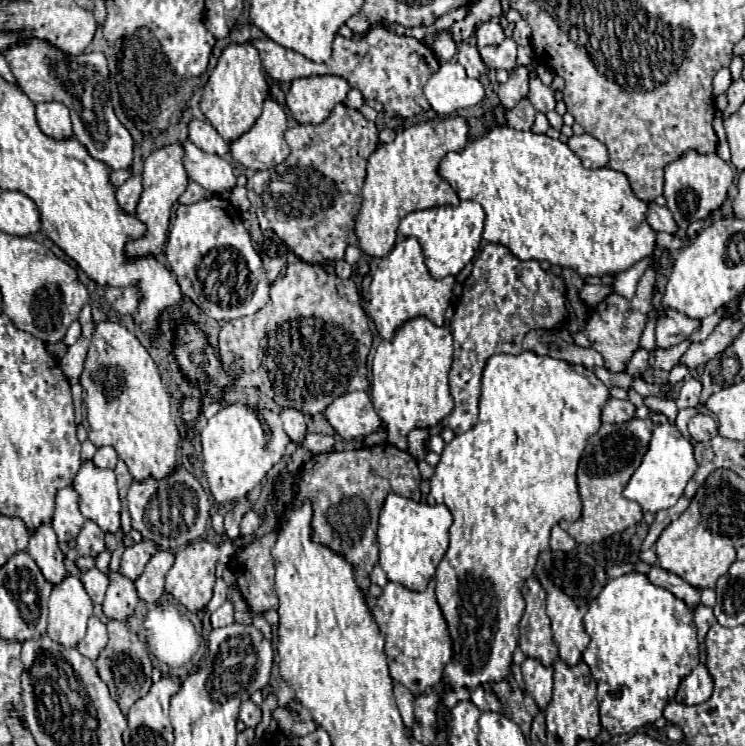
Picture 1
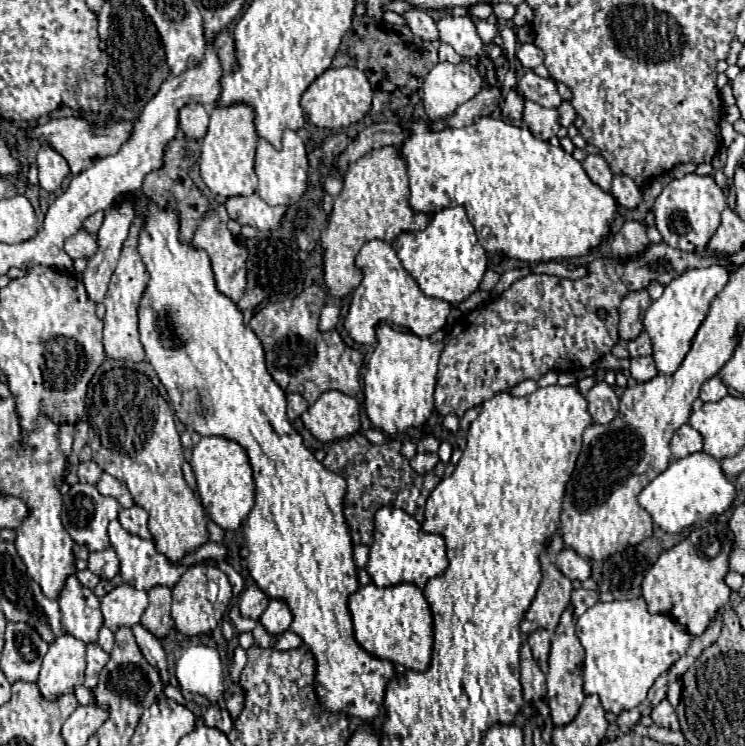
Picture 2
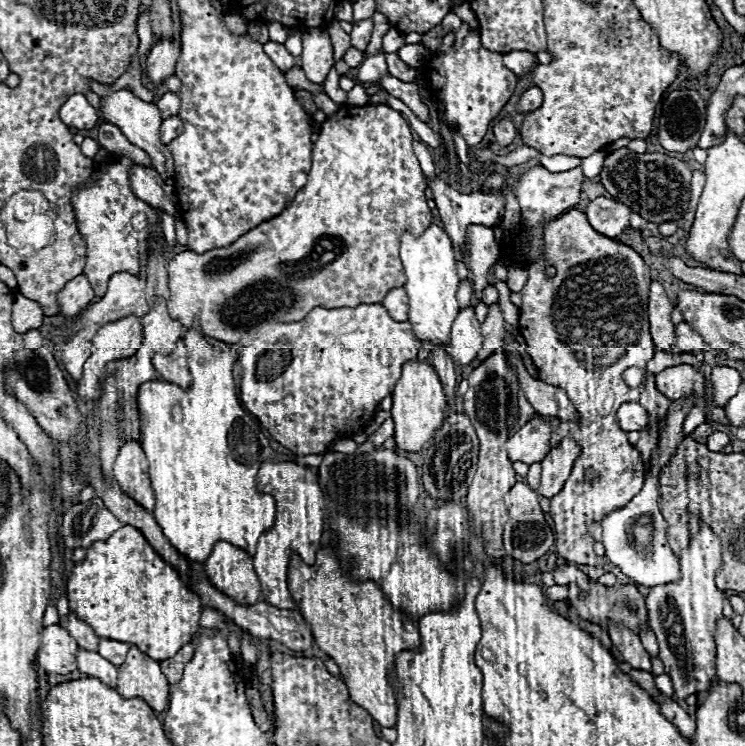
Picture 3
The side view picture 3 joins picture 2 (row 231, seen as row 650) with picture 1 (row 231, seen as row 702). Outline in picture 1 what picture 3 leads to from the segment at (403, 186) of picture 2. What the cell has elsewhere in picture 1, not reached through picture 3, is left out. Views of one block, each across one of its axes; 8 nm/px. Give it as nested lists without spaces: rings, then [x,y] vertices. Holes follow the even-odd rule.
[[[450,116],[414,124],[396,134],[390,144],[380,144],[368,158],[368,174],[362,188],[362,208],[356,218],[356,236],[360,248],[372,256],[386,256],[396,240],[400,220],[414,212],[432,206],[452,204],[460,200],[452,186],[438,174],[438,164],[448,152],[460,152],[468,144],[470,126],[462,116]]]

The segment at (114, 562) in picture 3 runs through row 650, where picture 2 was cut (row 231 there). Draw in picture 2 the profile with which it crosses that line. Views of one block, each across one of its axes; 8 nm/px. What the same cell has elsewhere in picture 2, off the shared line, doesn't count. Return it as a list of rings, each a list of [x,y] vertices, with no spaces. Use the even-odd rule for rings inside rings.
[[[142,194],[138,196],[138,200],[148,208],[146,210],[146,216],[148,216],[148,222],[146,226],[142,228],[140,232],[140,244],[138,244],[138,252],[146,264],[146,270],[150,274],[150,282],[148,282],[148,288],[144,290],[142,294],[142,300],[140,300],[140,308],[138,308],[138,320],[140,320],[140,340],[142,340],[142,346],[146,350],[146,358],[148,362],[154,366],[160,382],[166,386],[168,390],[168,396],[172,400],[172,406],[174,406],[174,412],[178,416],[178,420],[190,428],[194,428],[200,436],[226,436],[238,444],[244,446],[248,458],[250,458],[250,464],[252,464],[252,470],[254,470],[254,482],[256,482],[256,502],[254,502],[254,508],[250,510],[246,522],[244,522],[244,540],[246,540],[246,546],[248,546],[248,570],[250,570],[250,576],[254,578],[256,586],[268,596],[268,598],[278,598],[278,600],[284,600],[294,616],[292,624],[290,624],[290,630],[294,634],[298,634],[302,638],[302,644],[312,652],[314,660],[316,660],[316,676],[314,676],[314,692],[320,700],[320,706],[324,706],[328,712],[342,712],[346,716],[356,716],[360,718],[362,722],[374,722],[376,718],[384,716],[384,694],[386,694],[386,684],[390,682],[390,678],[394,676],[394,664],[390,660],[382,660],[382,658],[376,658],[372,654],[368,654],[354,638],[354,626],[352,626],[352,616],[350,616],[350,610],[348,610],[348,598],[360,588],[360,582],[358,582],[358,576],[356,576],[356,564],[354,564],[354,558],[352,558],[352,540],[350,540],[350,534],[348,534],[348,526],[346,526],[346,520],[344,520],[344,512],[342,512],[342,502],[344,502],[344,490],[346,490],[346,482],[340,474],[334,474],[330,470],[326,470],[322,466],[322,462],[318,462],[314,458],[314,454],[302,444],[302,436],[292,428],[292,424],[288,422],[288,416],[286,416],[286,394],[284,390],[280,390],[280,386],[276,386],[276,382],[272,380],[272,376],[268,374],[266,370],[266,362],[264,362],[264,350],[262,350],[262,344],[260,340],[256,338],[256,334],[244,326],[244,320],[242,320],[242,312],[238,310],[238,306],[224,294],[220,294],[216,290],[216,282],[214,282],[214,274],[212,274],[212,266],[210,266],[210,258],[208,254],[204,254],[202,250],[196,250],[188,244],[182,244],[180,238],[178,238],[178,222],[176,222],[176,214],[172,214],[172,210],[156,210],[156,206],[152,206],[152,202],[148,202],[148,198],[144,198]]]

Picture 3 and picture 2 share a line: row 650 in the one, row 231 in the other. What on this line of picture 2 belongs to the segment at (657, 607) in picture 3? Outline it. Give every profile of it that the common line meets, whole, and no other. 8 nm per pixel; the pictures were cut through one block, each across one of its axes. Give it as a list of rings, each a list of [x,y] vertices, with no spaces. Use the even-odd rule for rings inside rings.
[[[692,172],[682,178],[674,178],[656,198],[654,204],[656,228],[668,246],[684,252],[694,252],[694,248],[706,246],[712,234],[718,230],[720,214],[724,208],[726,208],[726,196],[722,188],[714,182],[714,178],[698,176]]]

